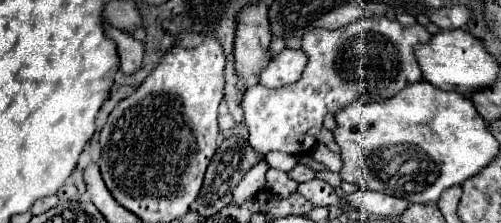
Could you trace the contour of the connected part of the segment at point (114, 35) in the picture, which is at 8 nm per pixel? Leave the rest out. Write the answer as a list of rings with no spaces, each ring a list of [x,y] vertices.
[[[106,24],[104,28],[106,36],[116,42],[118,56],[120,56],[120,70],[124,74],[134,74],[142,66],[142,56],[144,56],[144,44],[134,40],[130,34]]]

